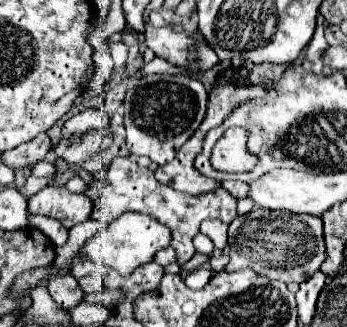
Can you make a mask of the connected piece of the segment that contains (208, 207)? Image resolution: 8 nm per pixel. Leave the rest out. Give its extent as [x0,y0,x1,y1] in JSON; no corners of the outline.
[85,157,237,265]

